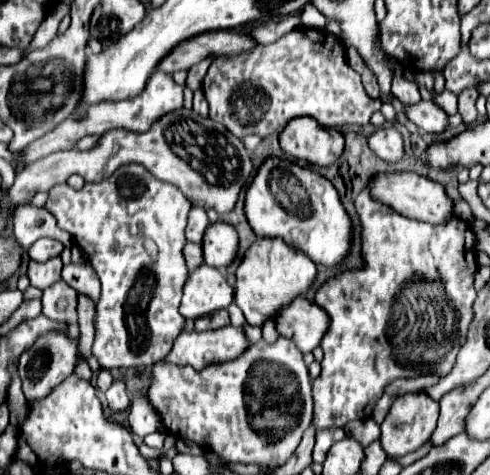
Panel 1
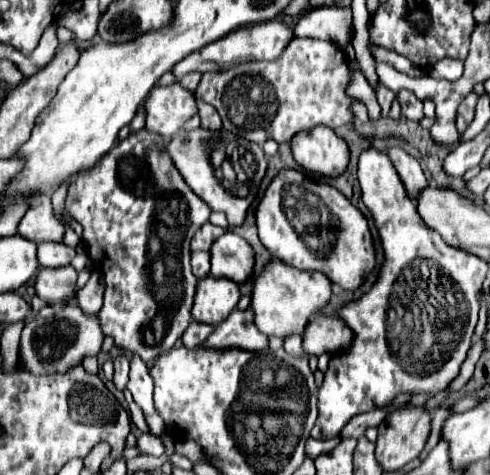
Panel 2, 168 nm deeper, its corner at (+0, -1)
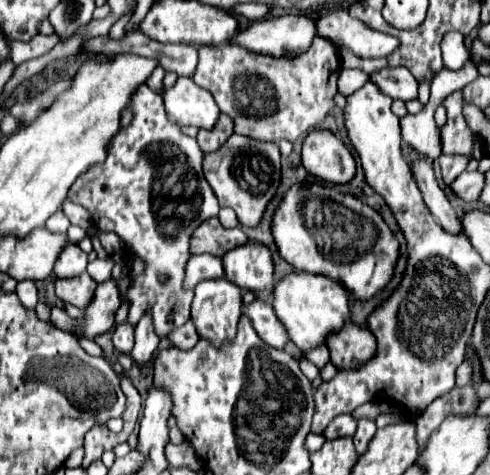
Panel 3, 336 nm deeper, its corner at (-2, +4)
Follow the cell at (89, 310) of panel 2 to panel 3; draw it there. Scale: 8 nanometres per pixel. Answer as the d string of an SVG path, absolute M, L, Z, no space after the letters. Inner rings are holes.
M96 259L96 261L92 261L92 263L88 265L88 275L90 275L92 279L96 279L98 283L102 283L102 281L106 281L106 279L112 277L112 265L114 265L112 259L106 259L106 261Z

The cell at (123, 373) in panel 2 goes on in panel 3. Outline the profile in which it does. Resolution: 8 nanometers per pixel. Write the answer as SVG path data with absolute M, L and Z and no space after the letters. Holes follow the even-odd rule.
M128 321L118 323L118 325L114 327L112 343L114 343L114 347L116 347L120 353L130 353L130 351L132 351L132 345L134 345L134 327L132 327Z

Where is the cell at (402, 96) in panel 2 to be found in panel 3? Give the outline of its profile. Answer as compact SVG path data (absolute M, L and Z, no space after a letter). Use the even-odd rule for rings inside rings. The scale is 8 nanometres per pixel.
M384 67L370 73L370 81L392 99L416 99L418 97L418 81L406 67Z

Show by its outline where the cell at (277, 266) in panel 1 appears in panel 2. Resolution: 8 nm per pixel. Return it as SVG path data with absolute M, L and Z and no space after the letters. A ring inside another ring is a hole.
M272 258L262 272L252 282L252 302L250 308L254 312L256 328L266 336L288 336L302 334L308 318L330 298L330 280L326 274L316 270L298 270L278 258Z

